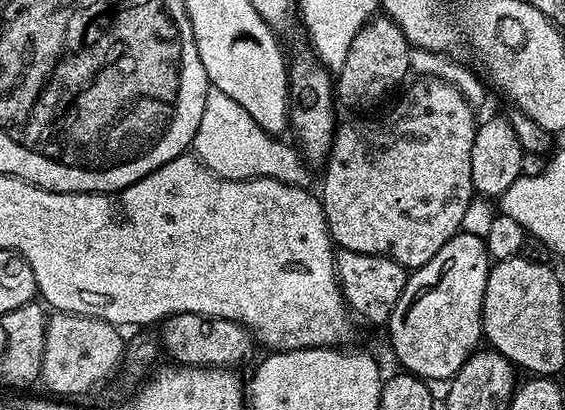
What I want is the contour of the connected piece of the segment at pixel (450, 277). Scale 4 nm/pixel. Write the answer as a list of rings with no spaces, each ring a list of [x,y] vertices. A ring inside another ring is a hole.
[[[460,230],[458,235],[454,235],[449,241],[445,241],[445,245],[441,245],[441,249],[437,249],[437,257],[429,257],[425,265],[414,268],[408,274],[405,289],[401,297],[397,297],[397,305],[393,305],[393,313],[385,324],[385,330],[391,334],[391,347],[404,372],[428,381],[449,381],[459,372],[461,365],[465,365],[467,358],[475,354],[484,338],[485,281],[491,268],[485,240]]]

